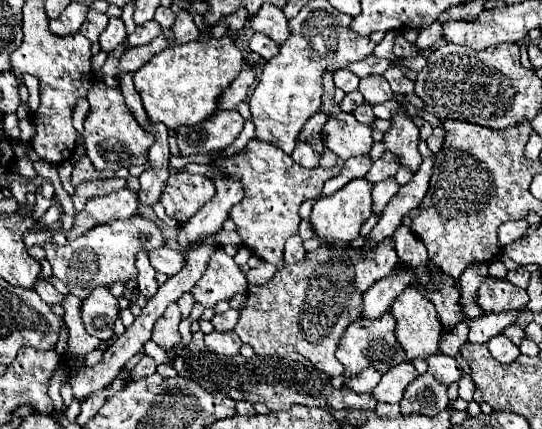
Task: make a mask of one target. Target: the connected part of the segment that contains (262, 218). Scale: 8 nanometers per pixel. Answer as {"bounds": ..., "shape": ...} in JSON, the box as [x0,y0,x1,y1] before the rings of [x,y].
{"bounds":[208,138,340,268],"shape":[[[252,138],[248,140],[248,144],[244,146],[244,150],[240,152],[234,152],[232,156],[216,156],[214,162],[208,164],[210,168],[210,174],[208,178],[216,180],[216,178],[234,178],[242,184],[244,188],[244,198],[230,210],[230,218],[232,222],[236,224],[236,232],[238,236],[242,238],[242,242],[252,250],[252,254],[256,254],[258,258],[262,258],[264,262],[270,262],[274,264],[276,268],[282,268],[284,266],[284,242],[292,236],[292,234],[298,234],[298,226],[300,226],[300,216],[298,216],[298,208],[304,200],[310,200],[310,198],[320,198],[322,196],[322,186],[326,180],[338,176],[340,168],[328,168],[328,170],[322,170],[322,168],[304,168],[300,164],[296,164],[288,154],[284,154],[278,146],[274,144],[266,144],[258,138]]]}

